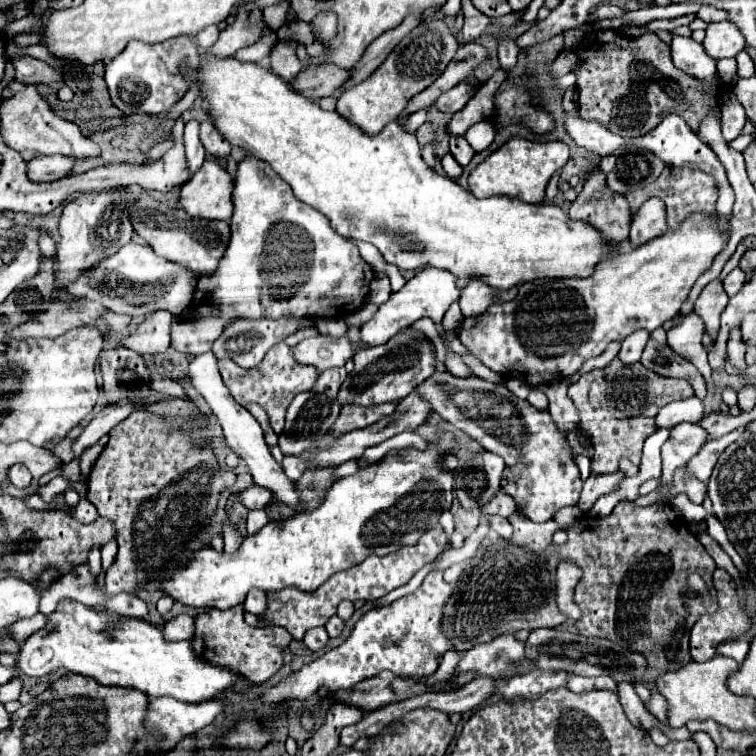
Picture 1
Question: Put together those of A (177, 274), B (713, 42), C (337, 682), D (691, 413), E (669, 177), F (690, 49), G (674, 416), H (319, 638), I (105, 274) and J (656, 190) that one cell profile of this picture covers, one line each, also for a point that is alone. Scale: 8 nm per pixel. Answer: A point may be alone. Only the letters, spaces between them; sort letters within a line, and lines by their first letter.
A I
B
C
D G
E J
F
H

